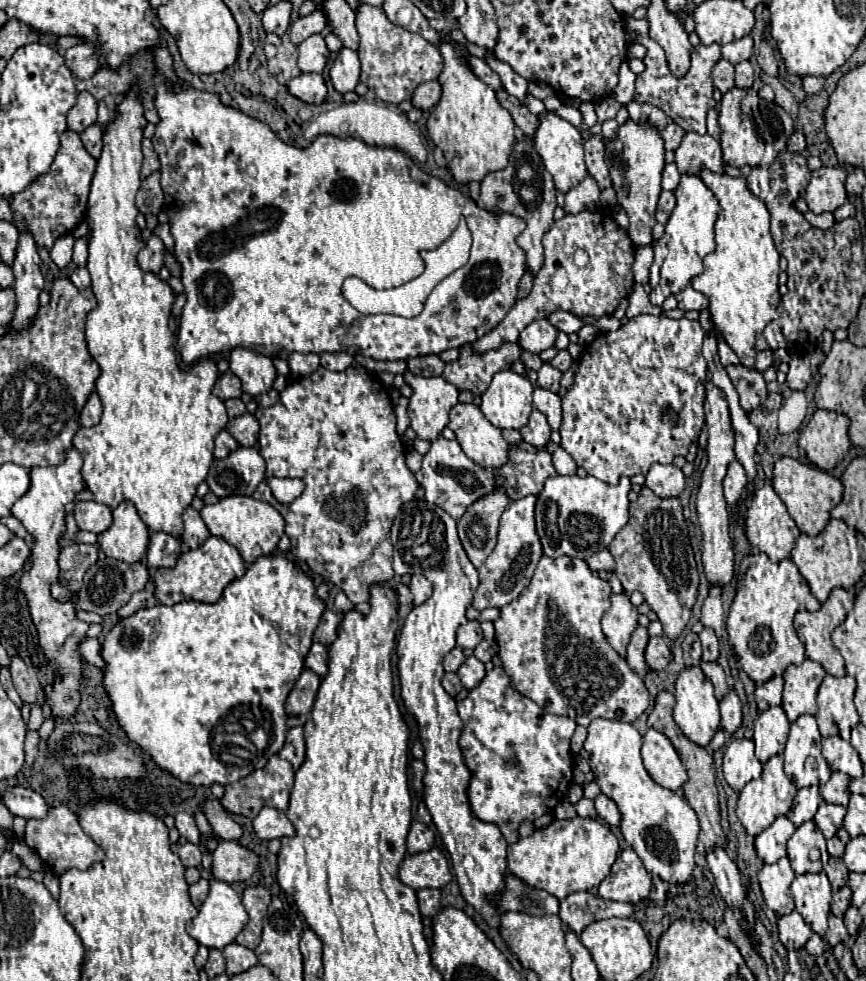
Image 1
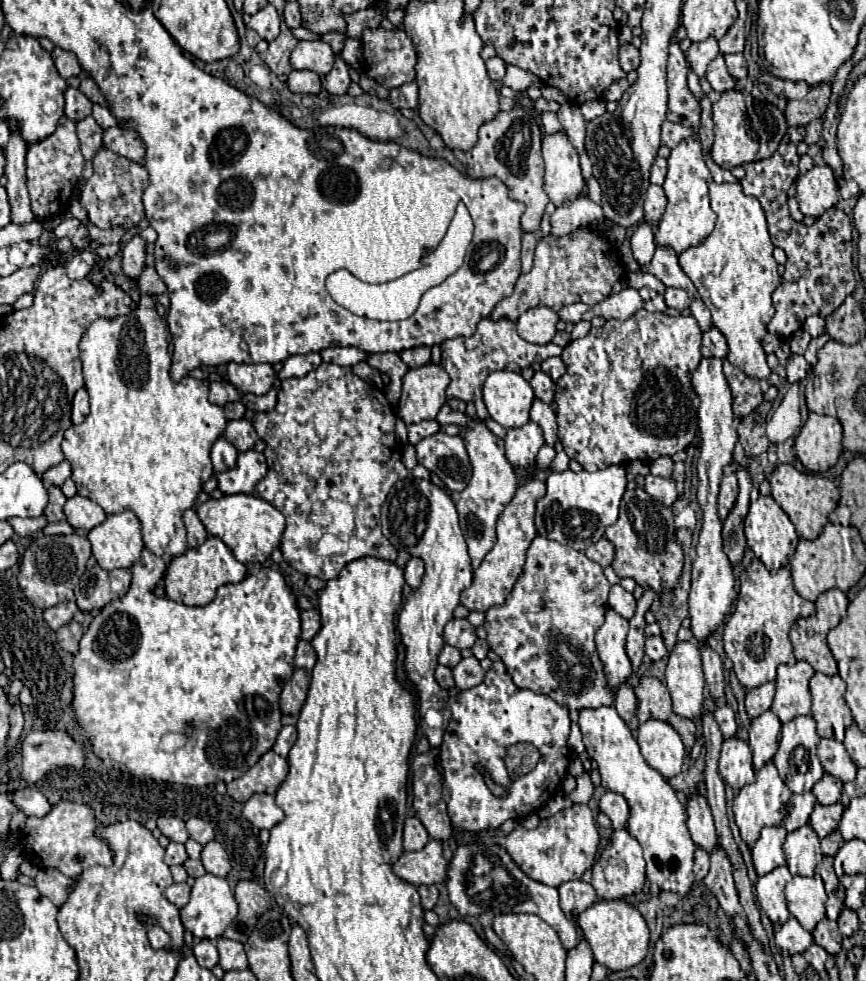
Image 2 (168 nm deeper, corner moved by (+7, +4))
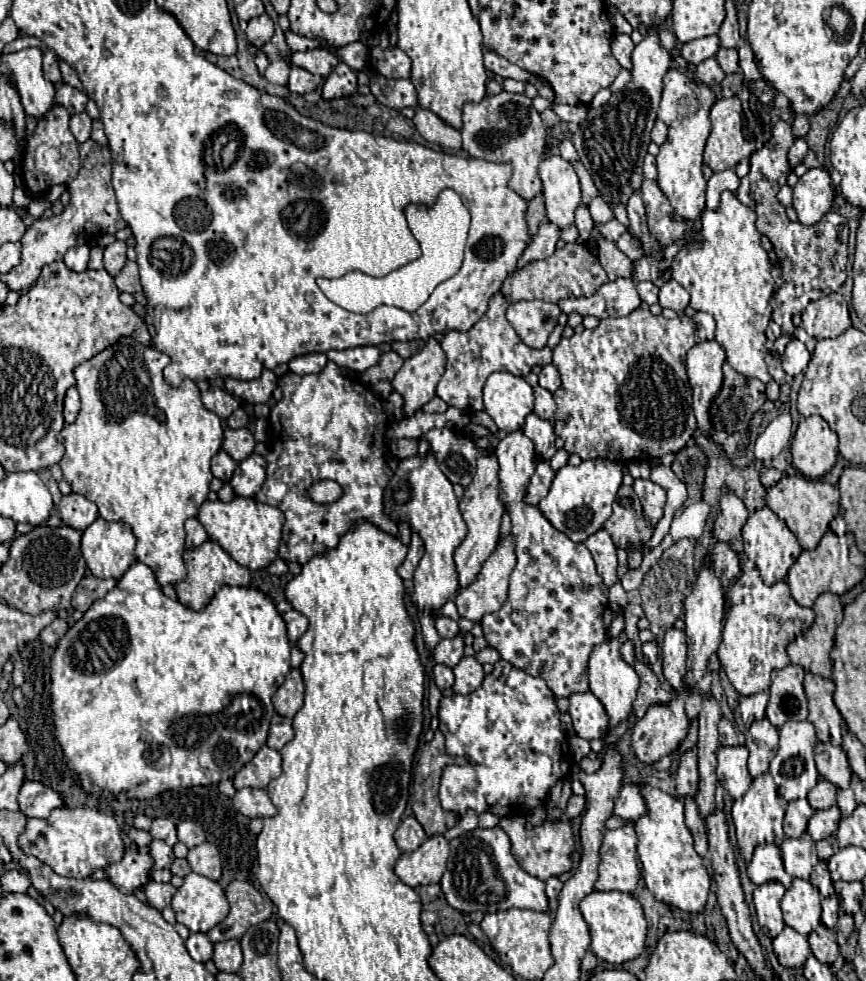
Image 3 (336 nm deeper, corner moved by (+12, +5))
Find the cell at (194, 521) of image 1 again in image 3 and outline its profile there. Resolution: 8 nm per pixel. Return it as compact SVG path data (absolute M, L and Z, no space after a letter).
M195 517L187 519L187 523L185 523L185 531L187 531L187 539L185 539L185 547L187 547L187 549L199 547L201 543L205 543L205 541L209 539L205 527L203 527Z

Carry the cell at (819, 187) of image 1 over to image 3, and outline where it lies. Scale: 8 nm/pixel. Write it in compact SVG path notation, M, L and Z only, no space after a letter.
M809 169L803 177L799 177L793 187L793 207L803 225L817 223L825 213L829 213L831 203L833 187L825 169Z

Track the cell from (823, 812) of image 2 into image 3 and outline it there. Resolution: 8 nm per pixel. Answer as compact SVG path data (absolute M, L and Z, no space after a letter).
M833 805L829 809L823 809L823 811L815 811L813 817L809 819L809 825L807 825L807 831L809 835L815 839L815 841L821 841L829 835L833 835L837 831L837 825L841 821L841 813L839 813L839 807Z

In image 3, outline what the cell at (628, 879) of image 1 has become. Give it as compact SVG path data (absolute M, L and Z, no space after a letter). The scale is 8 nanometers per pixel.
M625 823L613 831L605 831L599 849L601 861L595 891L635 891L641 877L635 845L637 835L631 823Z

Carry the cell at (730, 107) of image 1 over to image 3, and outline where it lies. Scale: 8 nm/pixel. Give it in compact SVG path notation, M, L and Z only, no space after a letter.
M729 97L729 99L717 99L711 107L711 135L707 139L705 145L705 153L703 153L703 161L705 165L709 165L713 169L713 173L717 171L725 171L725 169L733 169L741 159L747 159L753 151L757 151L762 147L757 147L757 139L753 135L753 131L749 129L749 125L744 125L745 117L739 97Z

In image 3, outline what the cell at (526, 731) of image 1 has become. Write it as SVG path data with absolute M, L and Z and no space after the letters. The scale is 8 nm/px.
M499 659L493 671L483 679L483 687L471 695L455 693L451 697L443 697L439 703L439 731L445 735L445 749L451 757L469 757L473 763L465 767L447 765L443 769L439 787L441 807L461 817L467 809L473 809L477 815L491 811L503 817L513 811L517 815L527 815L535 805L543 805L549 789L559 779L567 777L573 763L569 743L561 731L559 715L555 697L545 681L527 675L503 659Z

